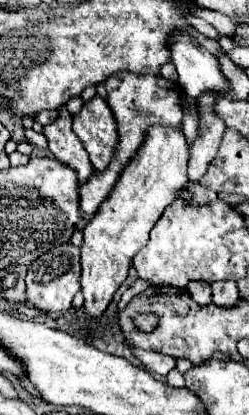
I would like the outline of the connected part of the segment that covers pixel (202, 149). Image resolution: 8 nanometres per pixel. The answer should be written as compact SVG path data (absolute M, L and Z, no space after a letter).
M206 92L202 96L202 100L198 100L200 126L198 126L198 136L190 148L190 152L192 152L190 162L188 162L190 182L198 182L206 174L210 162L216 158L216 152L222 142L222 134L226 130L226 124L214 112L214 104L216 104L214 92L210 92L210 96Z

